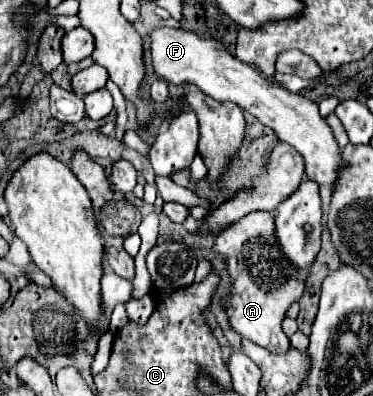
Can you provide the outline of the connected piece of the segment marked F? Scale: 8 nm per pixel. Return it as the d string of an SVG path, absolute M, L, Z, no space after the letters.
M156 27L152 31L152 69L158 79L172 85L196 85L202 93L216 101L236 103L240 109L252 113L260 123L272 127L276 135L290 143L306 163L306 175L318 185L334 185L342 159L334 141L332 129L320 117L318 105L300 93L290 93L286 87L264 75L256 65L242 63L226 51L226 47L210 37L170 27Z

